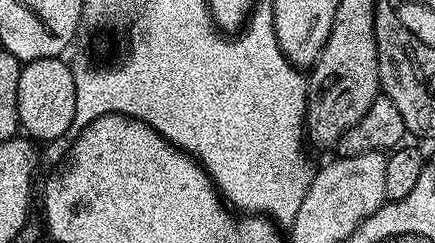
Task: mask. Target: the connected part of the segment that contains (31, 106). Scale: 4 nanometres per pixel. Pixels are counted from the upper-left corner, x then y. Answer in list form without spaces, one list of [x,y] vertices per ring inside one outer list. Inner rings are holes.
[[[44,58],[22,65],[19,76],[19,126],[30,139],[38,143],[53,142],[73,130],[75,120],[73,71],[74,67],[68,66],[61,58]]]

